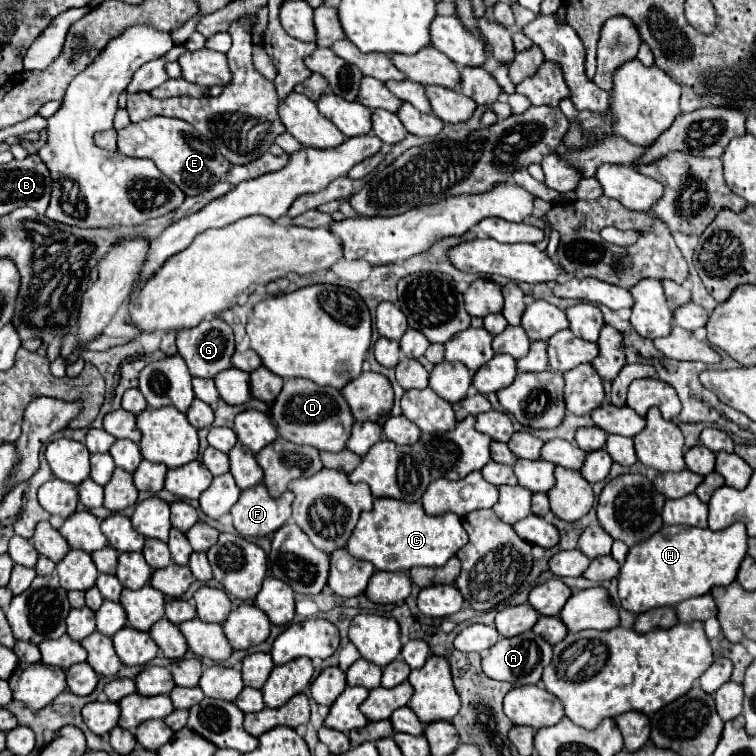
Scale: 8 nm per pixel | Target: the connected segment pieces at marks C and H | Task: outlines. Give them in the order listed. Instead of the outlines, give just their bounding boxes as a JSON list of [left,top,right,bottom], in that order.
[[346,498,468,572],[618,522,746,614]]

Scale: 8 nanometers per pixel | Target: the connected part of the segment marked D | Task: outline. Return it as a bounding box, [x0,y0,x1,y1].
[270,378,354,452]

